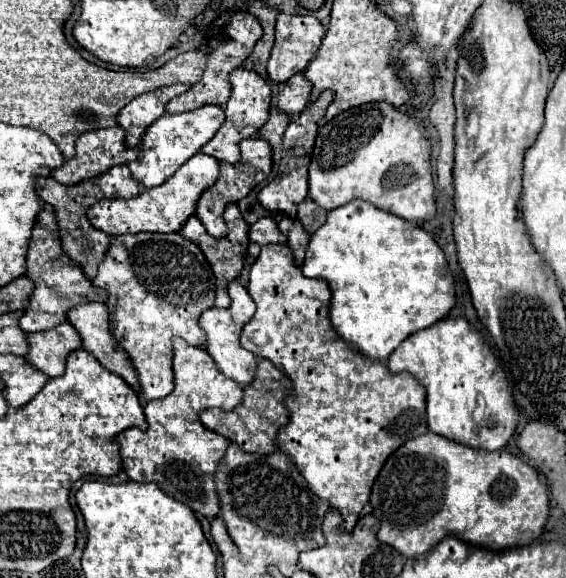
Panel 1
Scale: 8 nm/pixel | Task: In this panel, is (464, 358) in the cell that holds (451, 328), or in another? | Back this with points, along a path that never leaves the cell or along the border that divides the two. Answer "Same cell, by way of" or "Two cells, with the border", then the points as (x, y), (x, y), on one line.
Same cell, by way of (454, 348), (464, 357)

